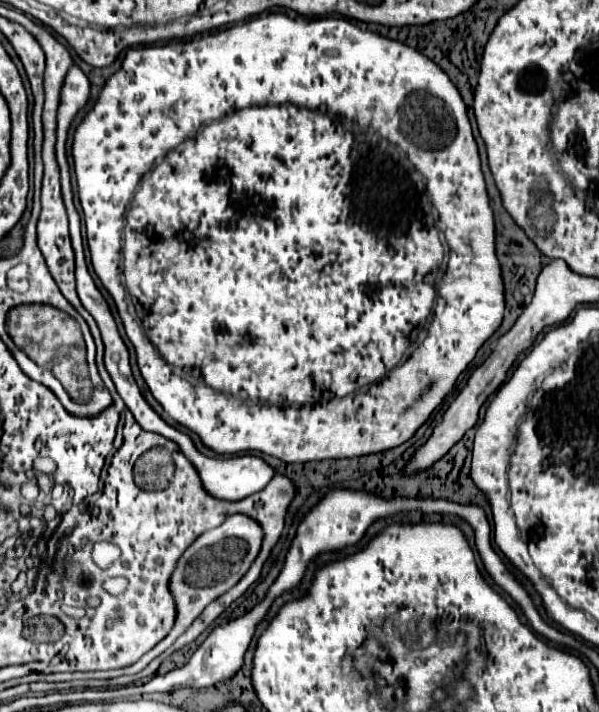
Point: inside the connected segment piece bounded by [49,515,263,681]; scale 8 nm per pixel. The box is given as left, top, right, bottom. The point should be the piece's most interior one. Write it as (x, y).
(219, 558)

